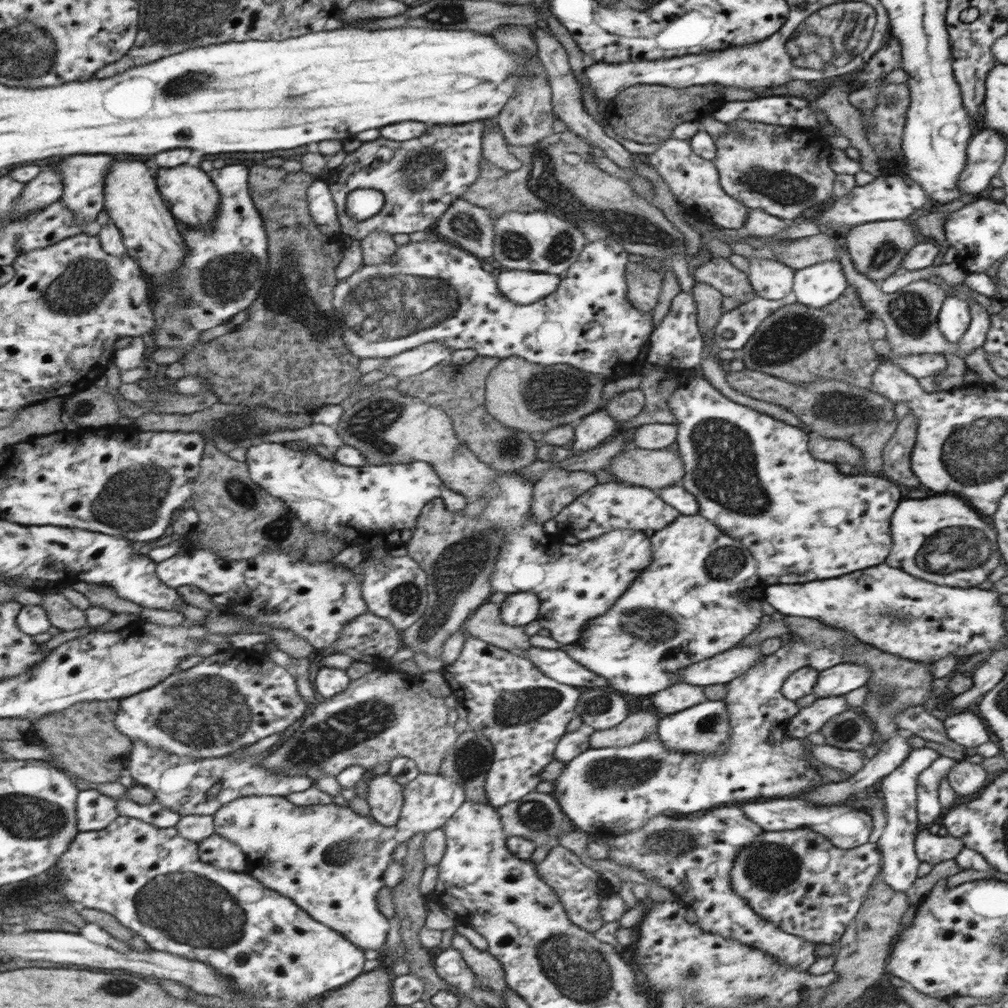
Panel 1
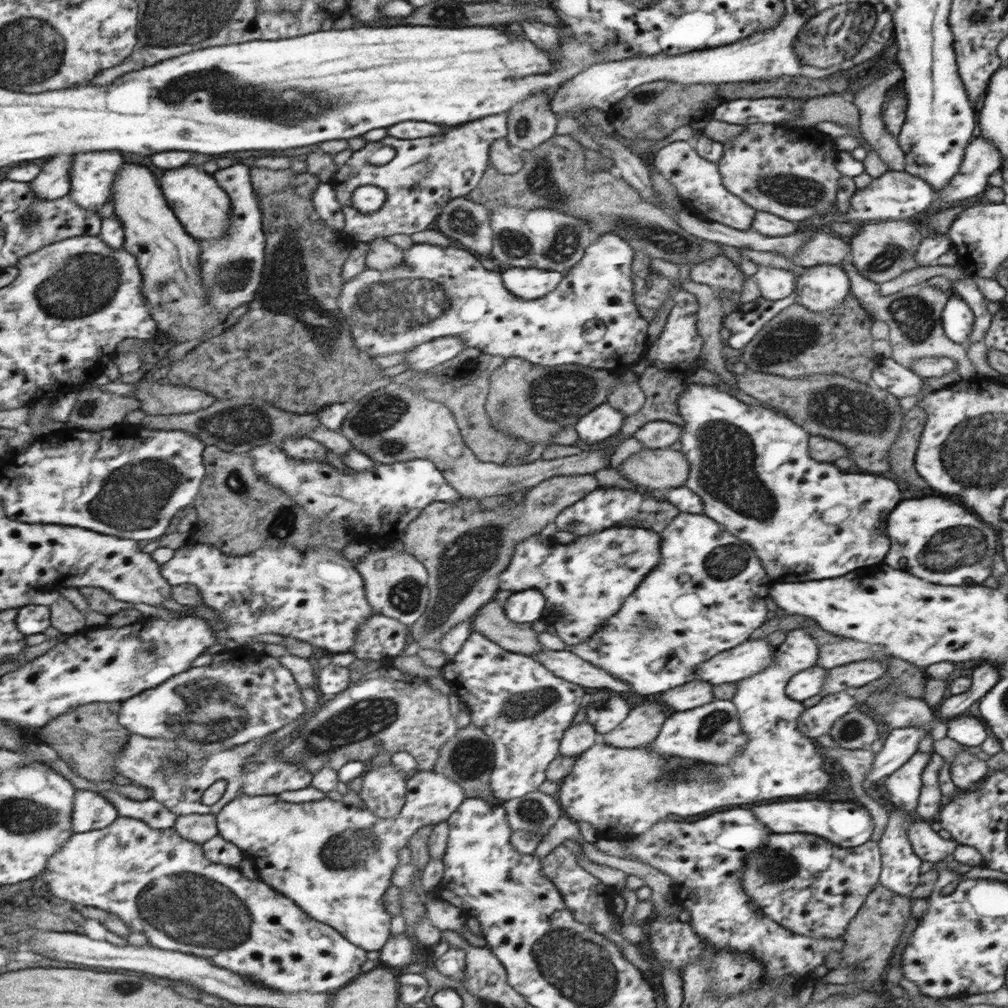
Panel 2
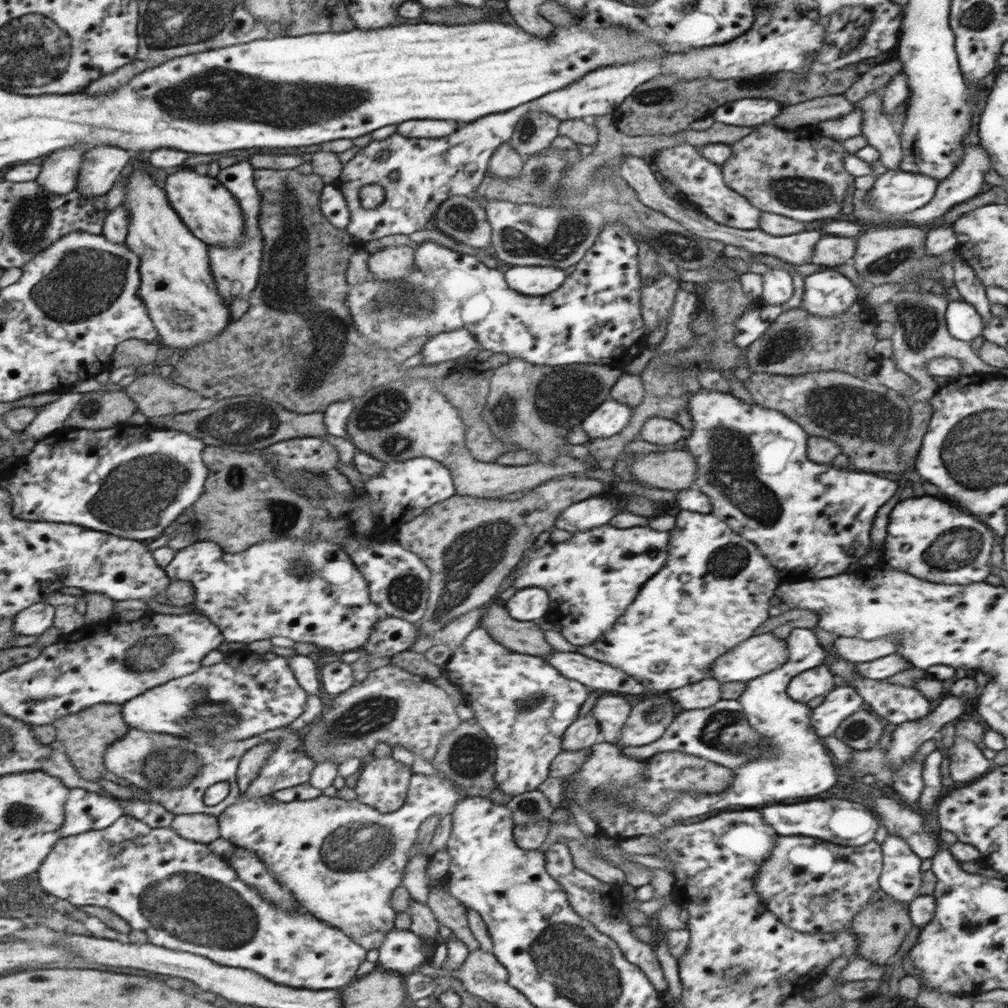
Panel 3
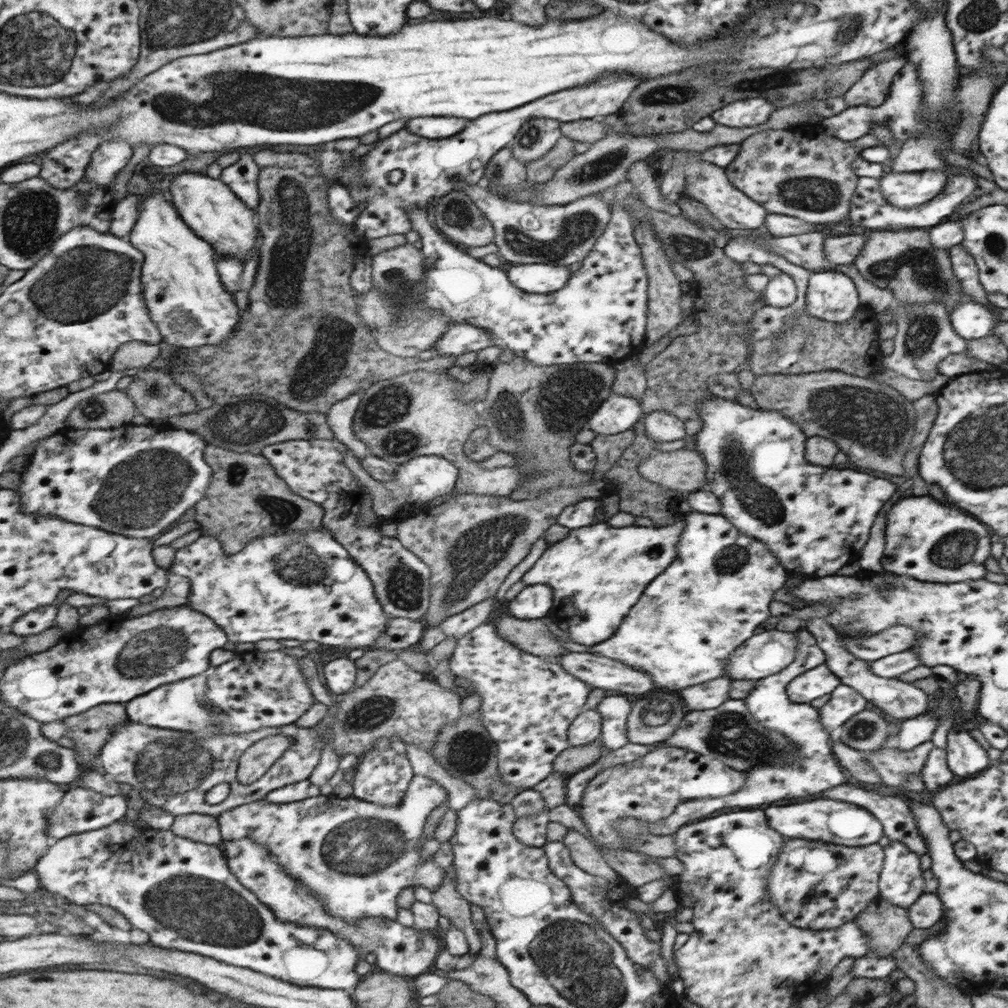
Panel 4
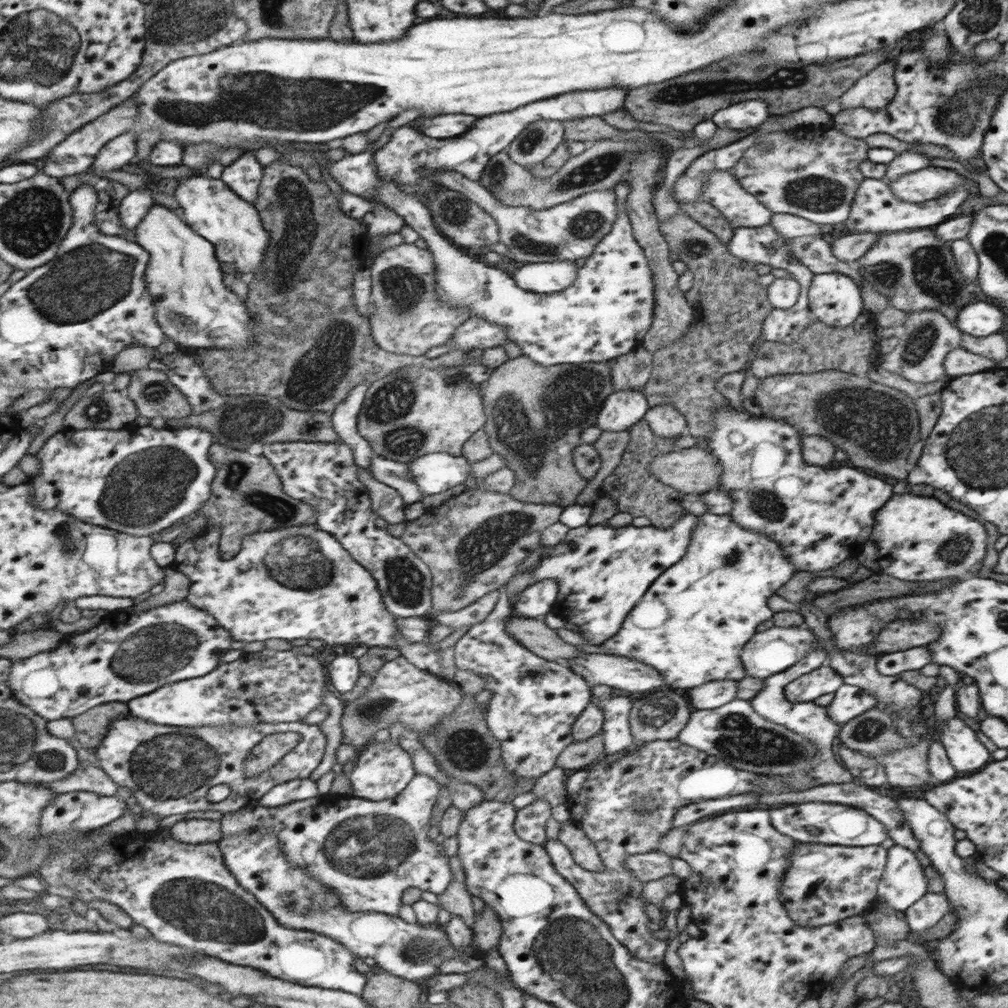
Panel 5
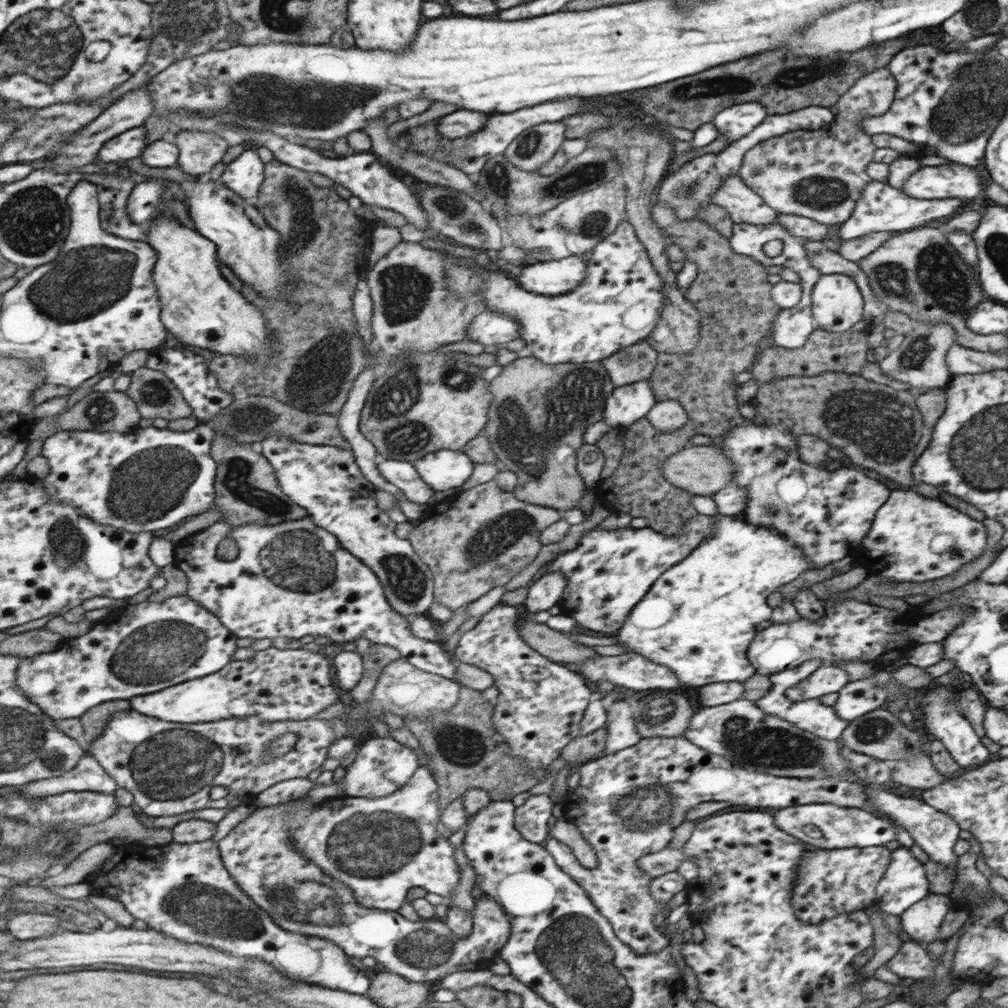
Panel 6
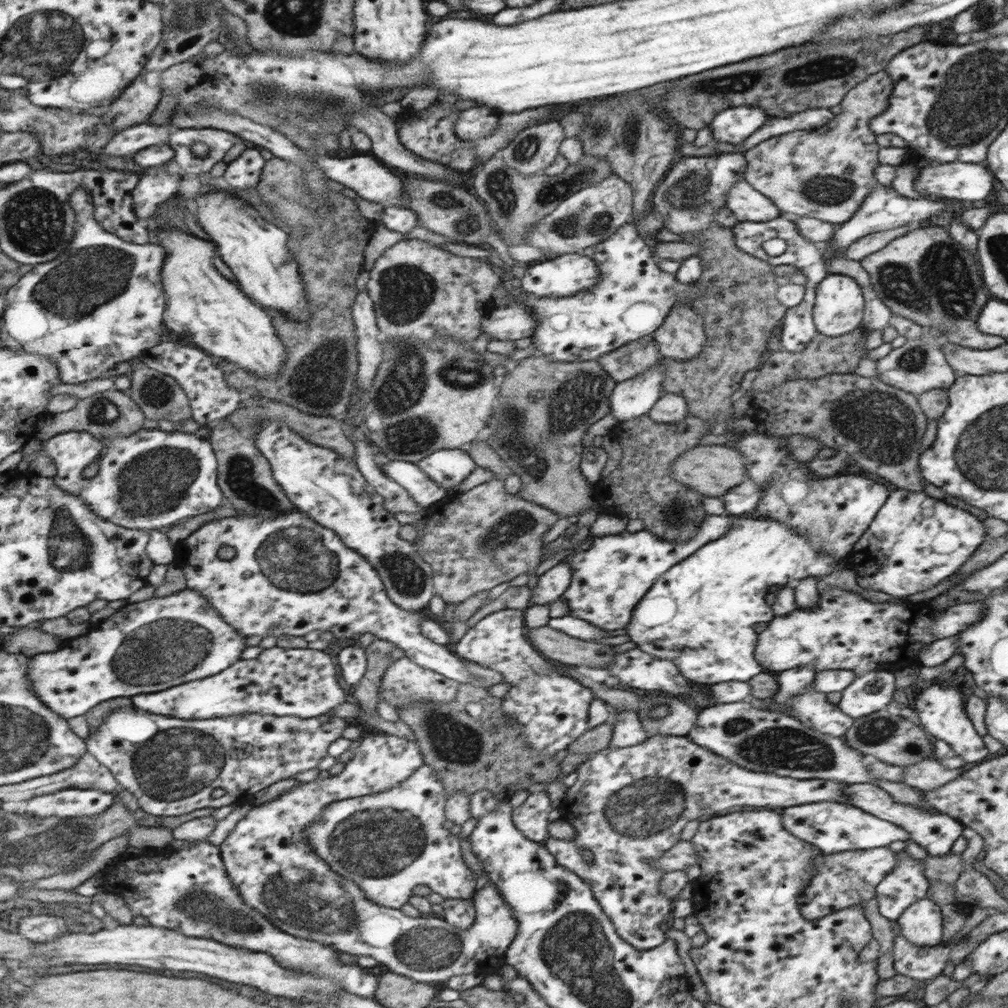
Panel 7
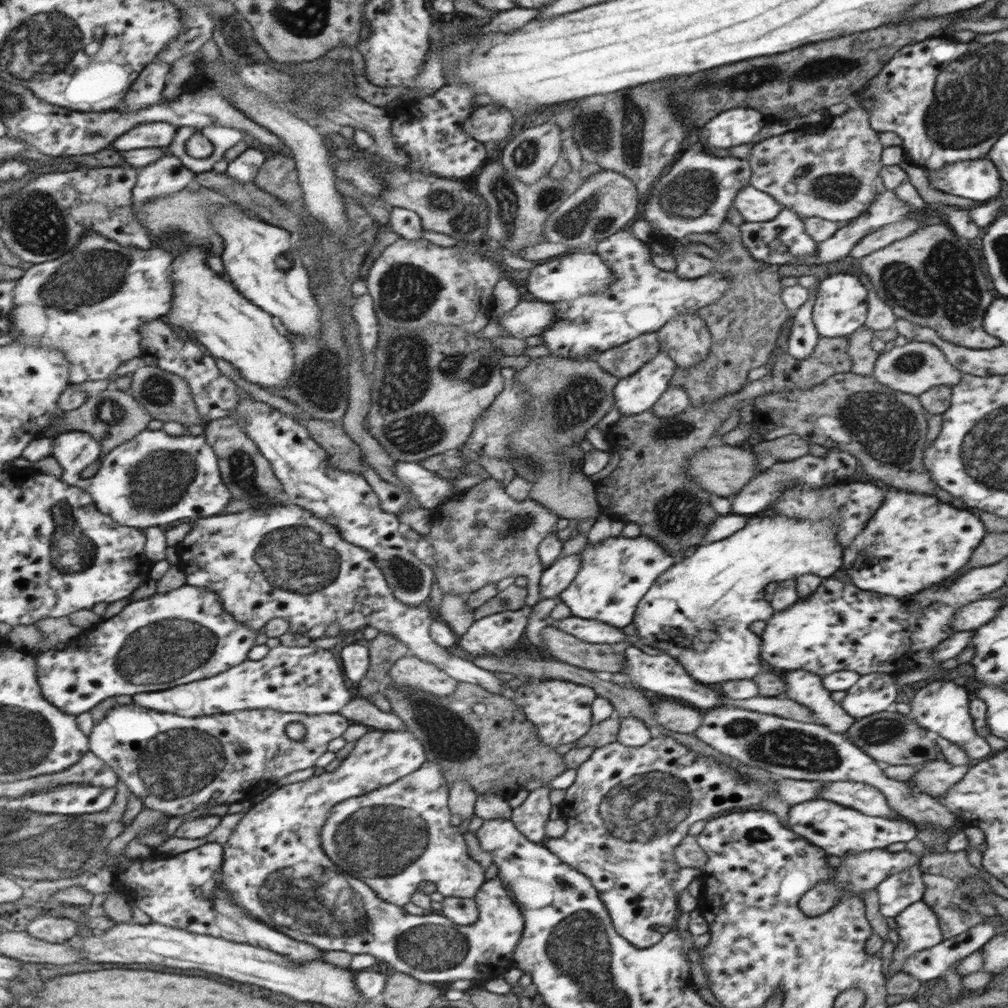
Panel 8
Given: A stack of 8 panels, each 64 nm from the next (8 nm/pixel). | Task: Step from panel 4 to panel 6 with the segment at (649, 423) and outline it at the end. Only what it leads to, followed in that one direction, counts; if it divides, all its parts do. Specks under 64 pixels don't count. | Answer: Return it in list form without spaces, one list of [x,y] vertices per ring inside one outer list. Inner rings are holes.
[[[678,400],[656,402],[644,416],[658,432],[673,432],[687,423],[688,416]]]

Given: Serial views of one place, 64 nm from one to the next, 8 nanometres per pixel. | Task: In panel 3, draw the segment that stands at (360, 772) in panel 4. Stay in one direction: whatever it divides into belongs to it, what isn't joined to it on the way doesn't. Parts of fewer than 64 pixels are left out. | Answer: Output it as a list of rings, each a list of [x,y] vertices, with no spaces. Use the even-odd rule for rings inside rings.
[[[372,756],[363,760],[358,771],[355,792],[356,799],[365,805],[373,806],[379,813],[393,813],[404,804],[407,798],[409,779],[412,771],[389,757],[375,759]]]

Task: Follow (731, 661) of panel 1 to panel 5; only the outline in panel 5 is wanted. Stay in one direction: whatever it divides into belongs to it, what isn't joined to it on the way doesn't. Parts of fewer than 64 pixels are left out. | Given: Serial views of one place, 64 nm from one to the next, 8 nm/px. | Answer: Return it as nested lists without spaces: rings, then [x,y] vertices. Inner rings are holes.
[[[800,624],[800,626],[791,626],[789,628],[781,628],[773,626],[767,630],[757,632],[741,650],[741,665],[747,677],[767,678],[767,676],[777,675],[779,672],[786,671],[793,664],[797,664],[797,660],[805,658],[807,652],[813,649],[821,649],[822,646],[816,640],[816,636],[812,634],[810,628]]]

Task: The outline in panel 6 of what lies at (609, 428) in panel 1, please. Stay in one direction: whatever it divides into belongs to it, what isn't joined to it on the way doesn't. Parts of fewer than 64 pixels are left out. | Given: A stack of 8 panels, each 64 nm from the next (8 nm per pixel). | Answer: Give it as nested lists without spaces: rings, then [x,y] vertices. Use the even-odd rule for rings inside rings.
[[[646,378],[646,380],[632,382],[631,384],[624,384],[619,387],[615,386],[612,394],[609,395],[608,402],[604,404],[602,419],[603,422],[612,429],[618,429],[619,427],[624,428],[628,424],[644,418],[654,404],[652,387],[651,384],[648,384],[648,378]]]

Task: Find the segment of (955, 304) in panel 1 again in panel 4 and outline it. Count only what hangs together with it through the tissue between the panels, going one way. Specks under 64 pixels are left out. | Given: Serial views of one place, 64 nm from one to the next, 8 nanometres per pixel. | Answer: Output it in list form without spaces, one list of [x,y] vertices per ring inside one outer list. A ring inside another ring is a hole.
[[[973,301],[959,303],[950,312],[953,330],[966,341],[986,337],[997,321],[992,306],[981,306]]]

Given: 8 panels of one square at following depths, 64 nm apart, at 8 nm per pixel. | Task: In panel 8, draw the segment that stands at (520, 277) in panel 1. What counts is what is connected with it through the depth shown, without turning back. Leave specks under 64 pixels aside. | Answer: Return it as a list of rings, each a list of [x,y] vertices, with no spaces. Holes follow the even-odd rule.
[[[581,250],[543,260],[527,270],[527,275],[523,279],[525,289],[534,300],[547,303],[568,301],[580,298],[583,295],[600,293],[606,291],[608,284],[614,281],[609,267],[600,259],[600,256]]]

